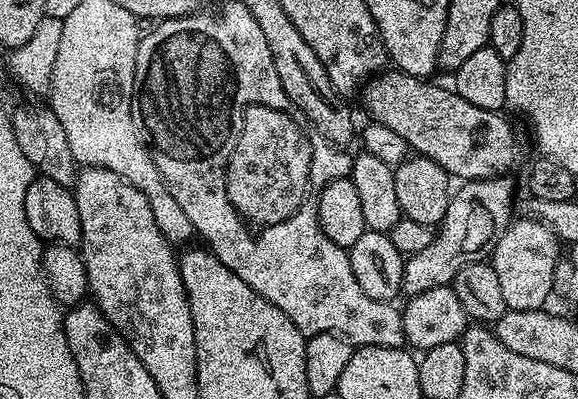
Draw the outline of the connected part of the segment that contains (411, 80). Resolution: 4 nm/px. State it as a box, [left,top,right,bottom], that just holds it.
[364,70,517,180]

